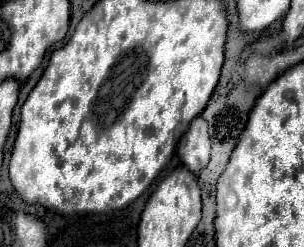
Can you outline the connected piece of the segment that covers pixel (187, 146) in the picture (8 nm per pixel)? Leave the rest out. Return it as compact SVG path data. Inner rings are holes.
M197 116L191 122L185 136L181 138L181 142L177 146L177 154L183 160L183 164L193 174L197 174L201 168L207 166L209 150L211 150L211 140L209 140L209 132L207 132L207 122L201 116Z

